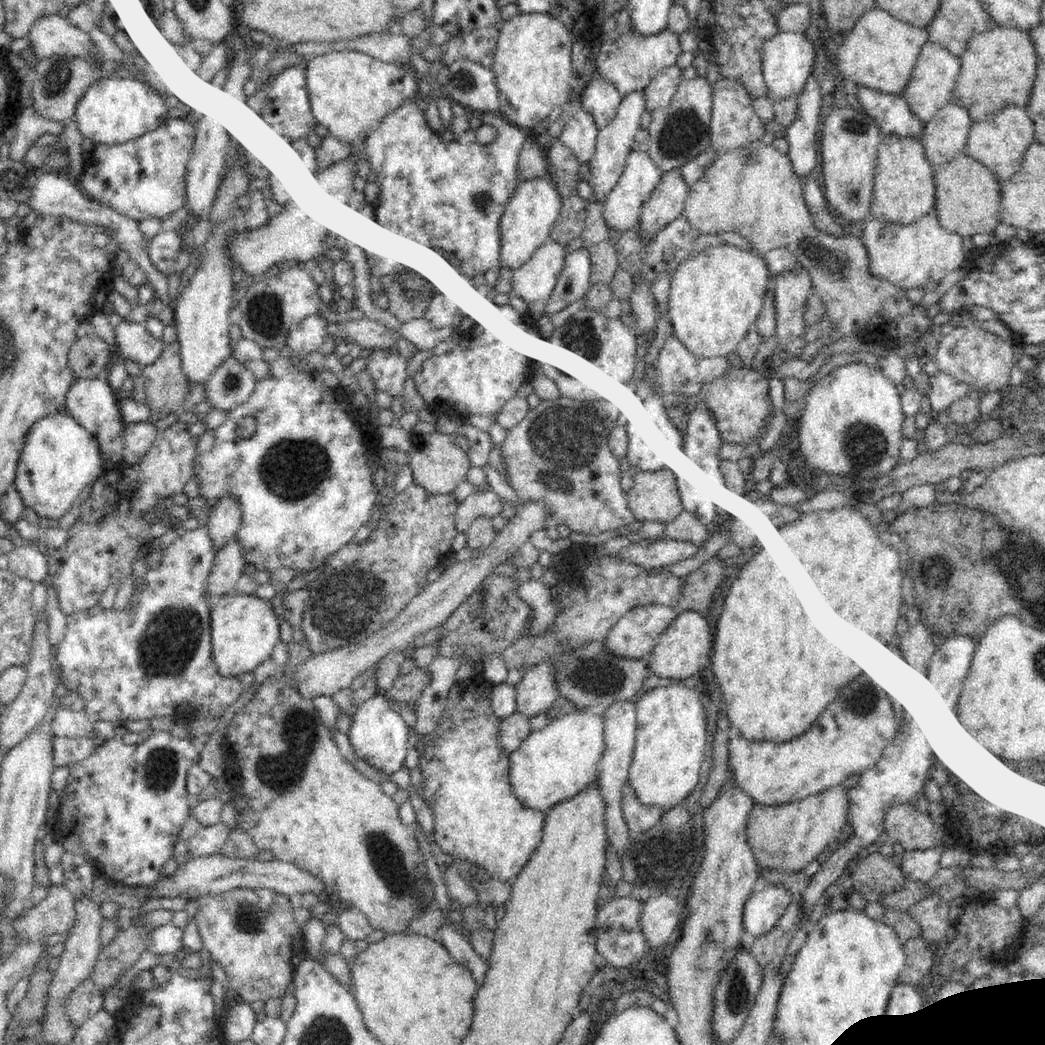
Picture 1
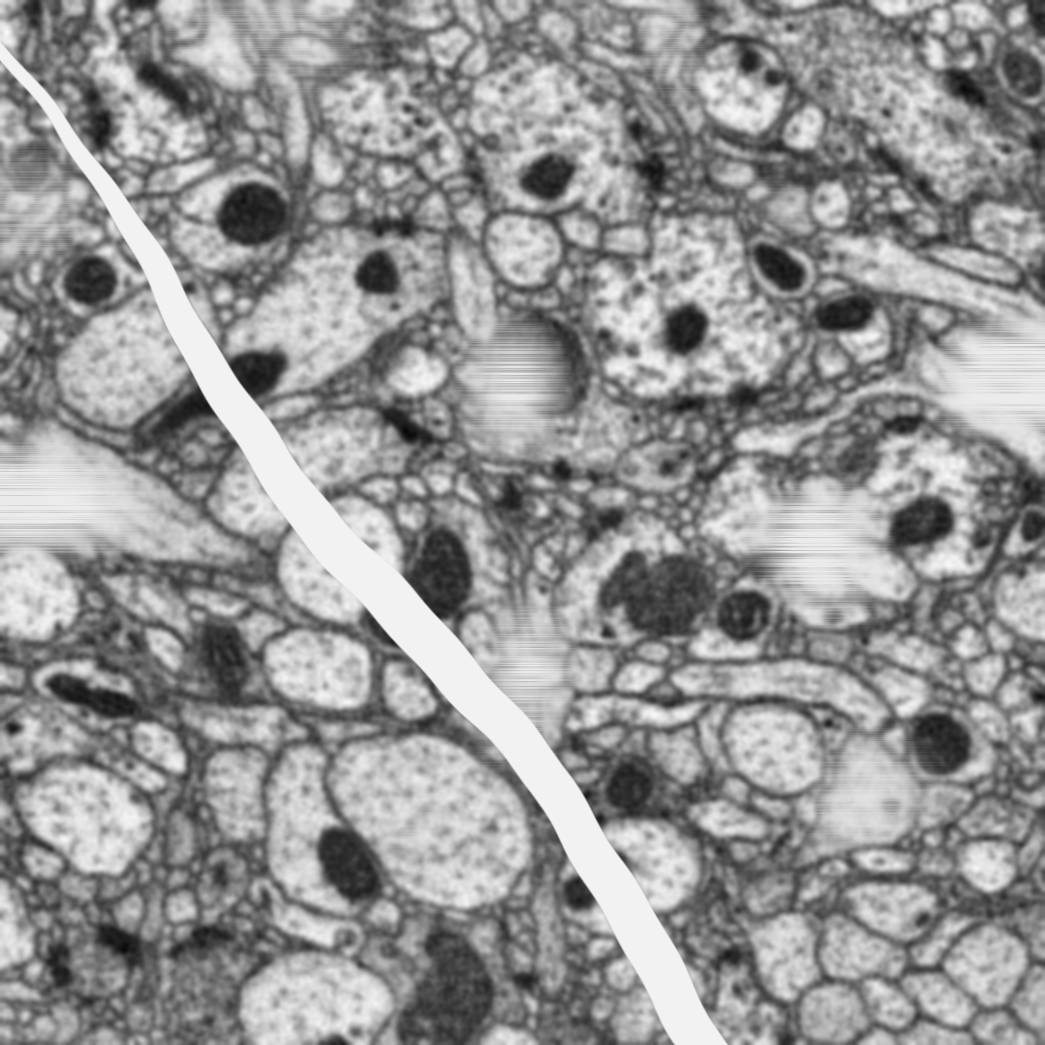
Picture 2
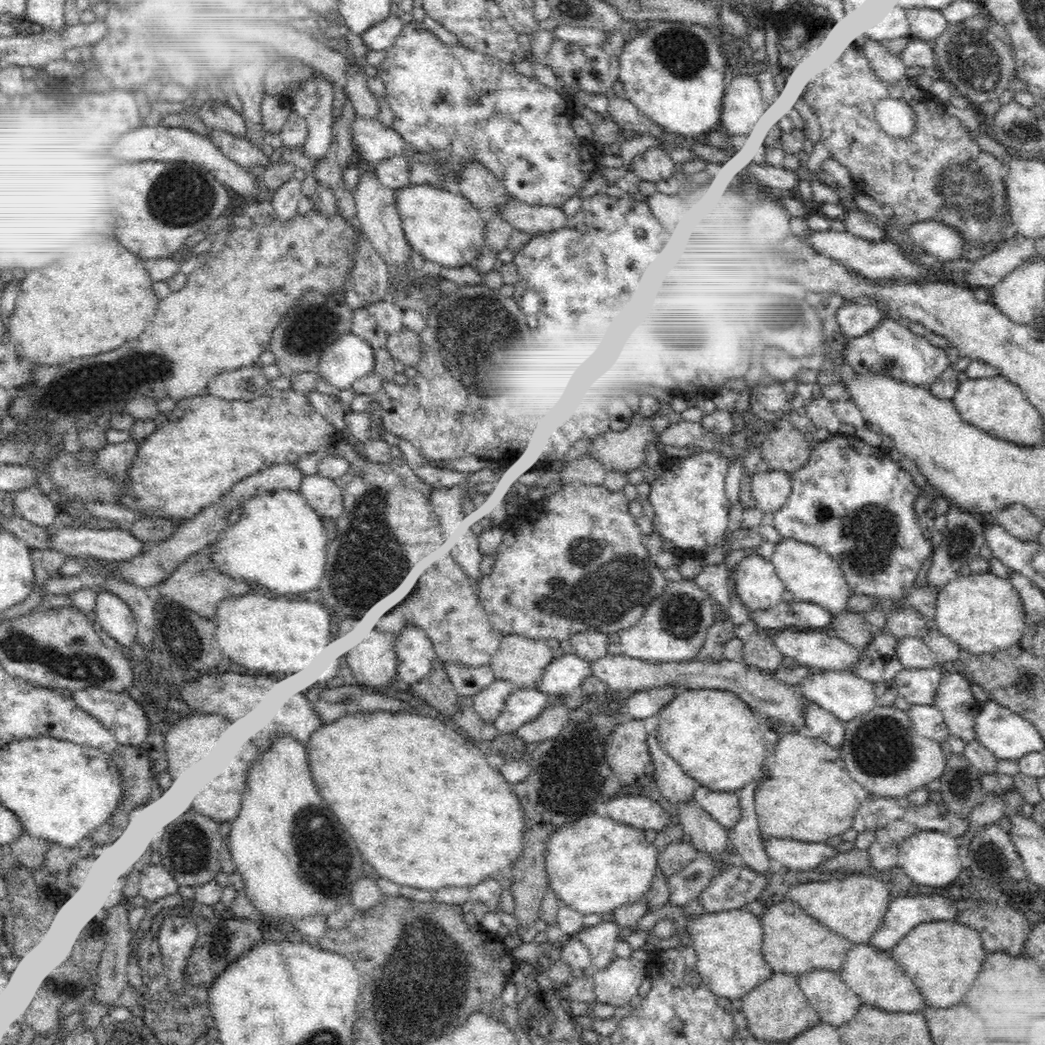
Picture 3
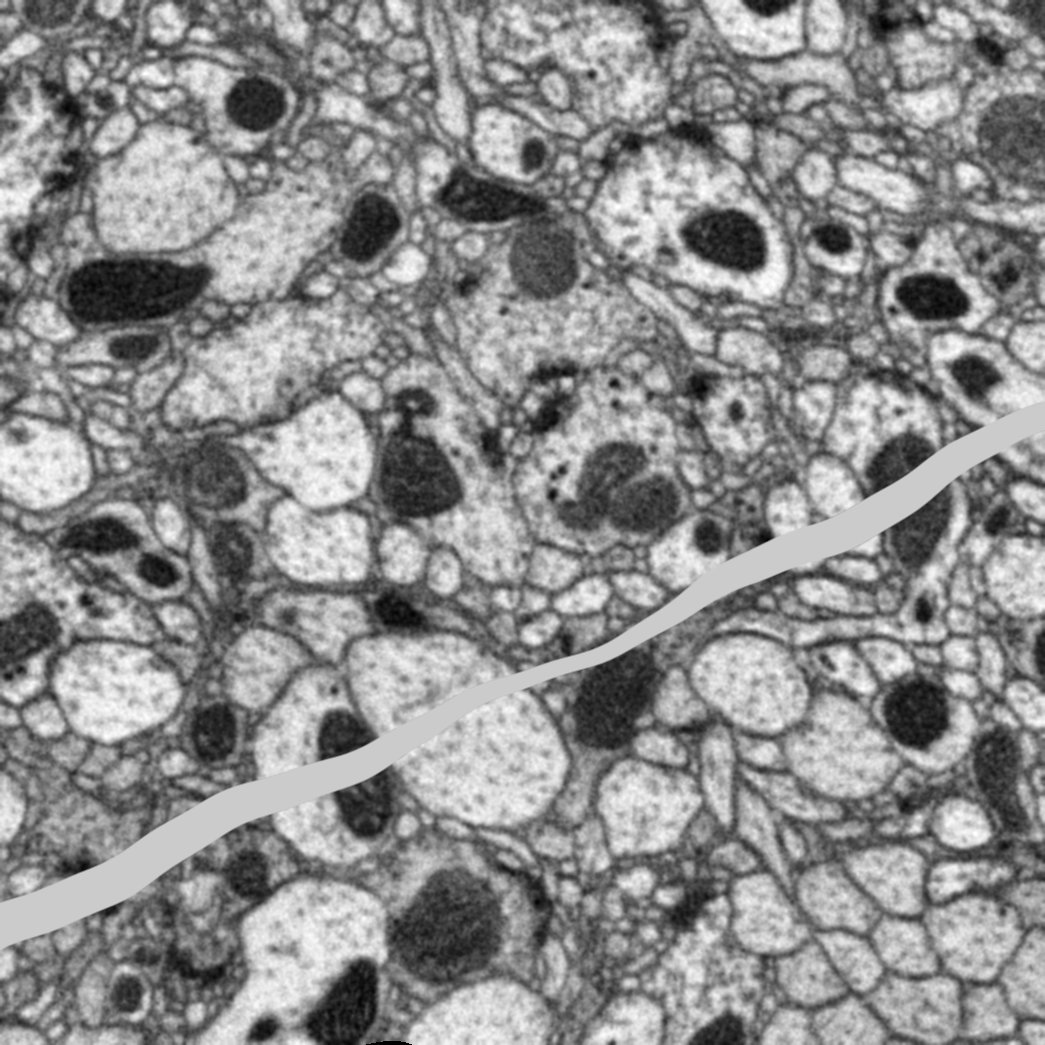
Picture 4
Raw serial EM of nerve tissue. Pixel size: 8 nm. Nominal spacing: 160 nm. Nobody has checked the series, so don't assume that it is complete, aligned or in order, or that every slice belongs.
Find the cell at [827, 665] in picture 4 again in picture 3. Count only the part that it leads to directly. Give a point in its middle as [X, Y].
[821, 723]

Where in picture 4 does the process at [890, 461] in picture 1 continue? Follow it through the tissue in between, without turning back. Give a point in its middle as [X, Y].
[643, 809]

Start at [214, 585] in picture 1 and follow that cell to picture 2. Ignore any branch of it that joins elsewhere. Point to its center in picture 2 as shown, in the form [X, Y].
[579, 228]

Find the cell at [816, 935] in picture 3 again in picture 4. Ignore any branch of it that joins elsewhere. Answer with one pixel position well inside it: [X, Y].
[831, 901]

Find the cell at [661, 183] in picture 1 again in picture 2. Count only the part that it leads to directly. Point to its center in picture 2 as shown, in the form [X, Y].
[792, 679]

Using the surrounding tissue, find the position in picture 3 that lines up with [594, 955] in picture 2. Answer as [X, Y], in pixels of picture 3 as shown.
[564, 930]

